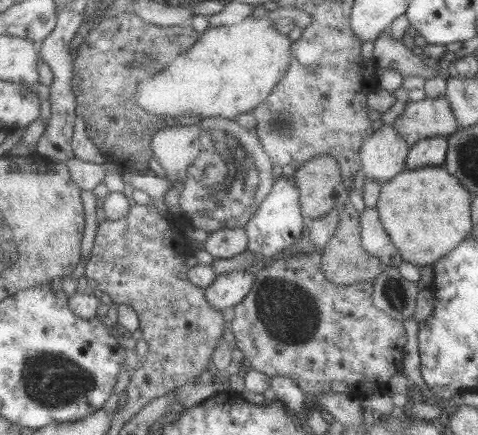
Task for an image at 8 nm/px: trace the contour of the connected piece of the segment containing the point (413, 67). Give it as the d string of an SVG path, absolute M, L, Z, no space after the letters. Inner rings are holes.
M383 30L374 39L374 62L378 69L391 69L406 76L421 76L425 80L435 76L449 79L450 75L443 69L434 69L425 65L417 50L407 48L403 42L391 36L389 30Z

